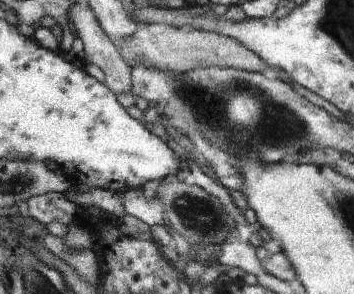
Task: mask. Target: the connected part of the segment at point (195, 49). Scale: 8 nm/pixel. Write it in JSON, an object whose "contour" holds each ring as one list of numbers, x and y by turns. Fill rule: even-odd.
{"contour":[[138,22,136,32,129,39,124,39,118,50,131,67,142,63,146,67,154,67,157,70,168,69,180,74,198,67,233,68,254,73,262,73,263,70,270,67,261,56,242,46,230,36,184,26,180,28,164,25,152,28]]}

